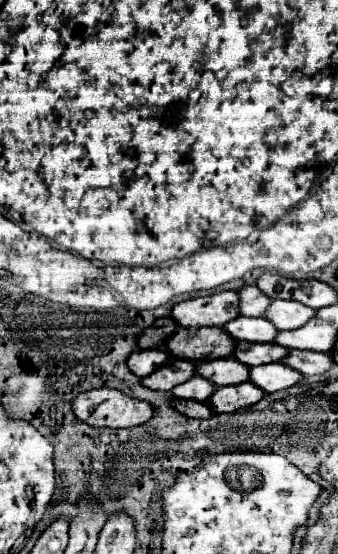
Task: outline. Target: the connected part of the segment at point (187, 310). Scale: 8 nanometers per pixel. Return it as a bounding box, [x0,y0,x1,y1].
[172,291,240,327]

